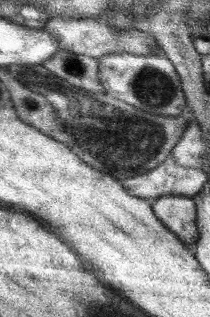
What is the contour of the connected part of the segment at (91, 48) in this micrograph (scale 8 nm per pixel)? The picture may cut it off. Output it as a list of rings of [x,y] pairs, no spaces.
[[[54,17],[45,23],[43,29],[57,36],[60,49],[68,50],[75,54],[94,56],[99,60],[104,55],[112,55],[124,51],[133,52],[134,55],[152,55],[152,49],[159,47],[158,42],[150,33],[137,31],[135,28],[122,32],[114,32],[115,29],[108,22],[96,18],[72,19]]]

